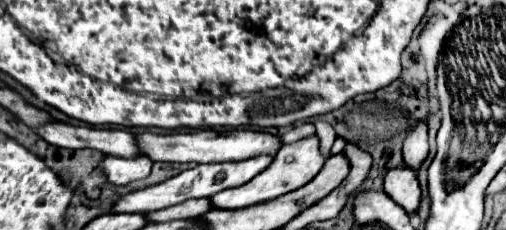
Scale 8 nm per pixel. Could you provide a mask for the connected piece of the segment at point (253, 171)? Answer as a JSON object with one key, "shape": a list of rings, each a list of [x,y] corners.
{"shape":[[[263,154],[263,156],[253,156],[251,160],[239,160],[239,162],[219,162],[219,164],[197,164],[195,168],[183,170],[177,176],[159,182],[155,186],[143,188],[143,190],[133,190],[125,196],[121,196],[113,206],[111,206],[111,214],[131,214],[131,212],[153,212],[153,210],[161,210],[173,204],[179,204],[183,200],[189,198],[207,198],[211,194],[217,194],[221,190],[227,188],[235,188],[235,186],[243,186],[245,182],[249,182],[251,178],[255,178],[259,172],[263,172],[269,164],[271,164],[273,156]]]}

